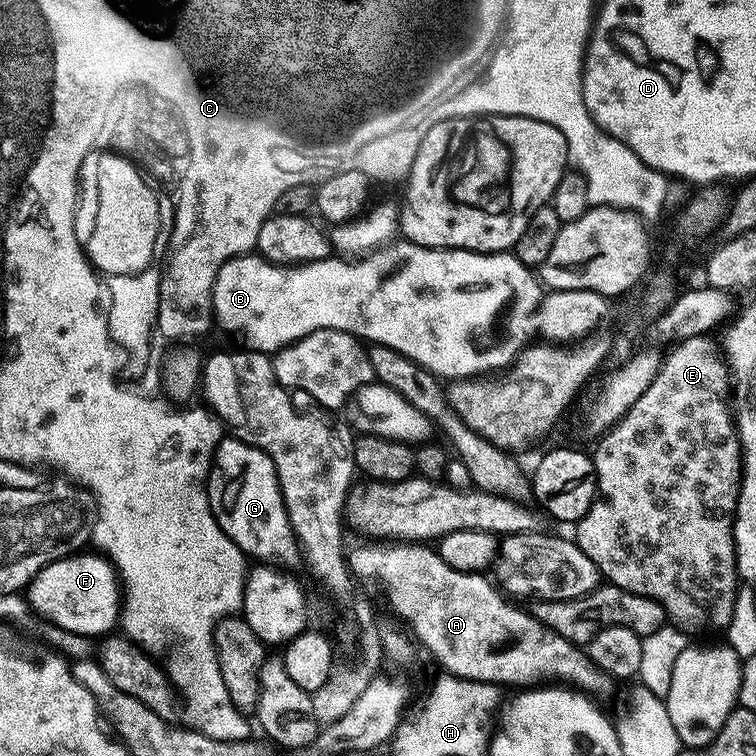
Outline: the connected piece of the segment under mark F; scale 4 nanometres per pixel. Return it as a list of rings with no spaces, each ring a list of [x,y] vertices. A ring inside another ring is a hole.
[[[73,554],[64,556],[46,565],[33,578],[26,589],[26,597],[31,604],[31,609],[40,614],[51,626],[58,627],[61,633],[73,632],[76,636],[100,636],[104,638],[117,627],[122,611],[122,581],[118,575],[115,564],[104,554],[84,556]]]

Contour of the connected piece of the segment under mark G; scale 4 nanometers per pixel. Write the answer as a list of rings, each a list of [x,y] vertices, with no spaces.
[[[221,439],[212,459],[206,487],[210,510],[219,528],[240,547],[245,557],[256,562],[268,562],[273,558],[288,560],[295,552],[297,554],[297,538],[287,518],[274,462],[262,450],[245,440]]]

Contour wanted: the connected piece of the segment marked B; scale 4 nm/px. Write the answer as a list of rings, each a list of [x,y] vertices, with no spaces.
[[[396,242],[391,246],[378,248],[376,251],[367,253],[359,258],[349,260],[344,258],[311,260],[309,264],[297,264],[295,266],[272,264],[259,254],[235,256],[232,260],[227,260],[224,263],[222,270],[218,270],[216,281],[214,282],[214,290],[212,291],[212,311],[215,323],[219,327],[221,324],[228,332],[234,331],[235,328],[240,328],[240,336],[244,339],[243,347],[254,352],[275,354],[281,348],[306,338],[306,334],[310,334],[314,330],[326,330],[329,328],[330,330],[342,330],[351,336],[359,336],[361,341],[367,342],[369,345],[381,344],[382,346],[390,346],[395,352],[401,352],[403,356],[413,360],[415,364],[422,365],[427,372],[432,372],[438,377],[454,381],[480,378],[485,374],[496,374],[501,370],[507,369],[515,361],[516,357],[524,351],[529,341],[533,339],[532,331],[538,328],[534,317],[539,313],[545,295],[545,289],[542,287],[537,273],[529,265],[523,264],[511,251],[490,253],[467,252],[461,248],[423,248],[417,244]]]

